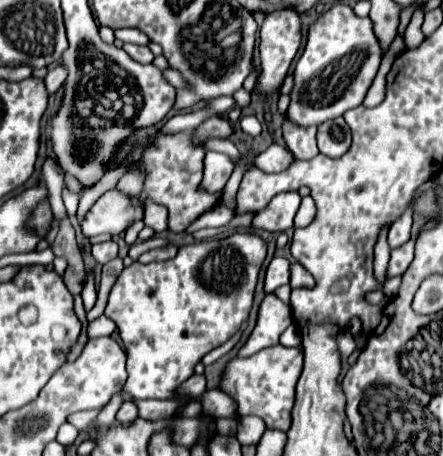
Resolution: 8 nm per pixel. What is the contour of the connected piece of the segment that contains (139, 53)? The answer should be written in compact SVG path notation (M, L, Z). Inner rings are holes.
M123 45L123 51L127 55L131 55L131 59L135 59L137 63L153 63L155 55L151 53L149 47L139 47L139 45Z

